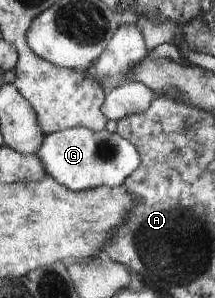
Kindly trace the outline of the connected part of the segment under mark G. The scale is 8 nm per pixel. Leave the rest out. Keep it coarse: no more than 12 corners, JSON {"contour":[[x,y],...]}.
{"contour":[[117,132],[49,134],[36,154],[76,192],[119,187],[143,161]]}

